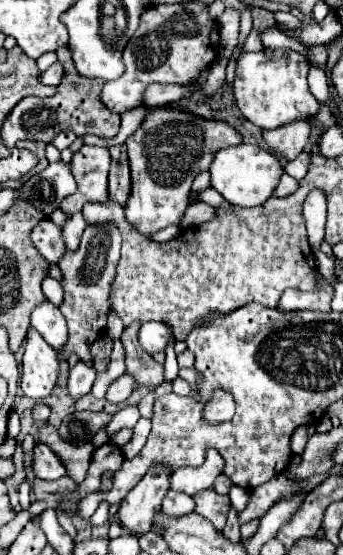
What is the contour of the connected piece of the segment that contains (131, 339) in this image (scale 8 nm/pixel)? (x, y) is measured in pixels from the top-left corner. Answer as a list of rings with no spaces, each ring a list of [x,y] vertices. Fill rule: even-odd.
[[[132,323],[128,329],[124,329],[120,341],[124,345],[124,361],[126,361],[126,373],[134,377],[136,387],[158,387],[164,379],[164,367],[152,359],[150,353],[144,353],[144,349],[138,345],[138,327],[140,323]]]

